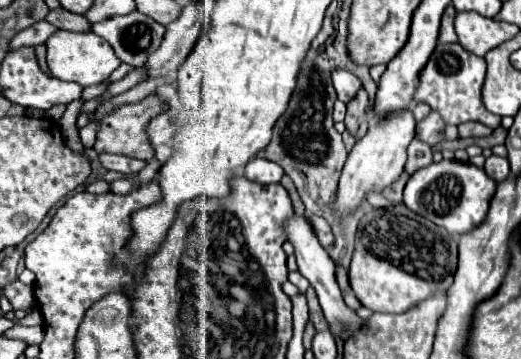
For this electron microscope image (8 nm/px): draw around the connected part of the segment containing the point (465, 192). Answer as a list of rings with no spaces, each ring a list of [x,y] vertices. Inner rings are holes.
[[[439,161],[423,167],[411,175],[405,185],[405,205],[435,225],[447,229],[451,235],[463,235],[481,225],[489,213],[491,197],[497,183],[479,167],[461,161]]]

